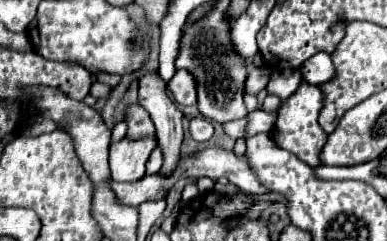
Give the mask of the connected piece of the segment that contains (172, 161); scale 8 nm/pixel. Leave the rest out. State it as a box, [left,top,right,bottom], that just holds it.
[139,71,183,177]

